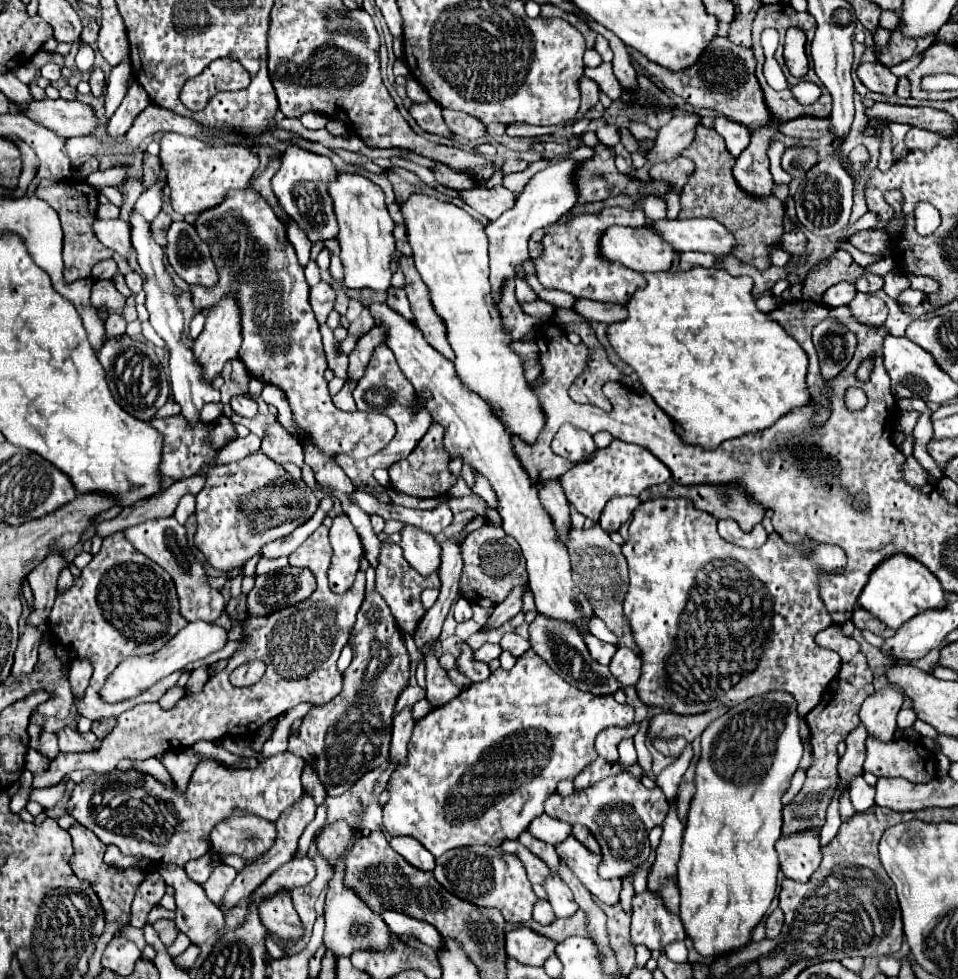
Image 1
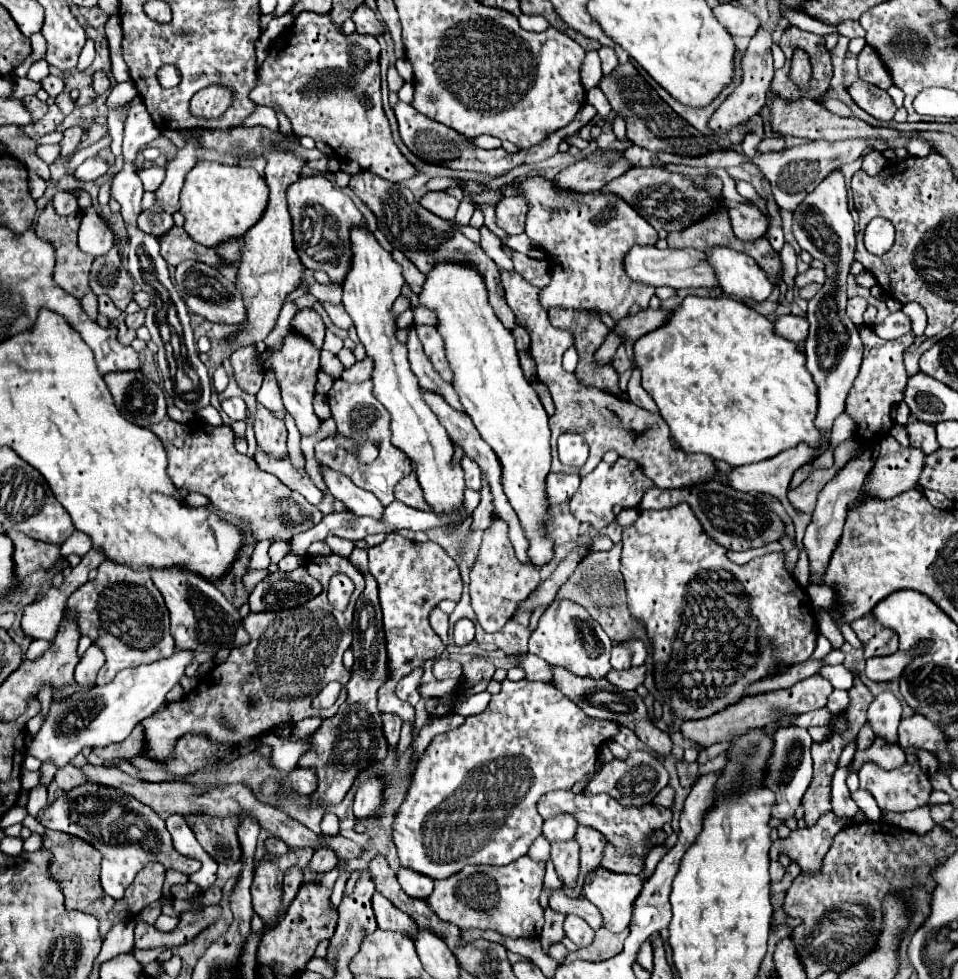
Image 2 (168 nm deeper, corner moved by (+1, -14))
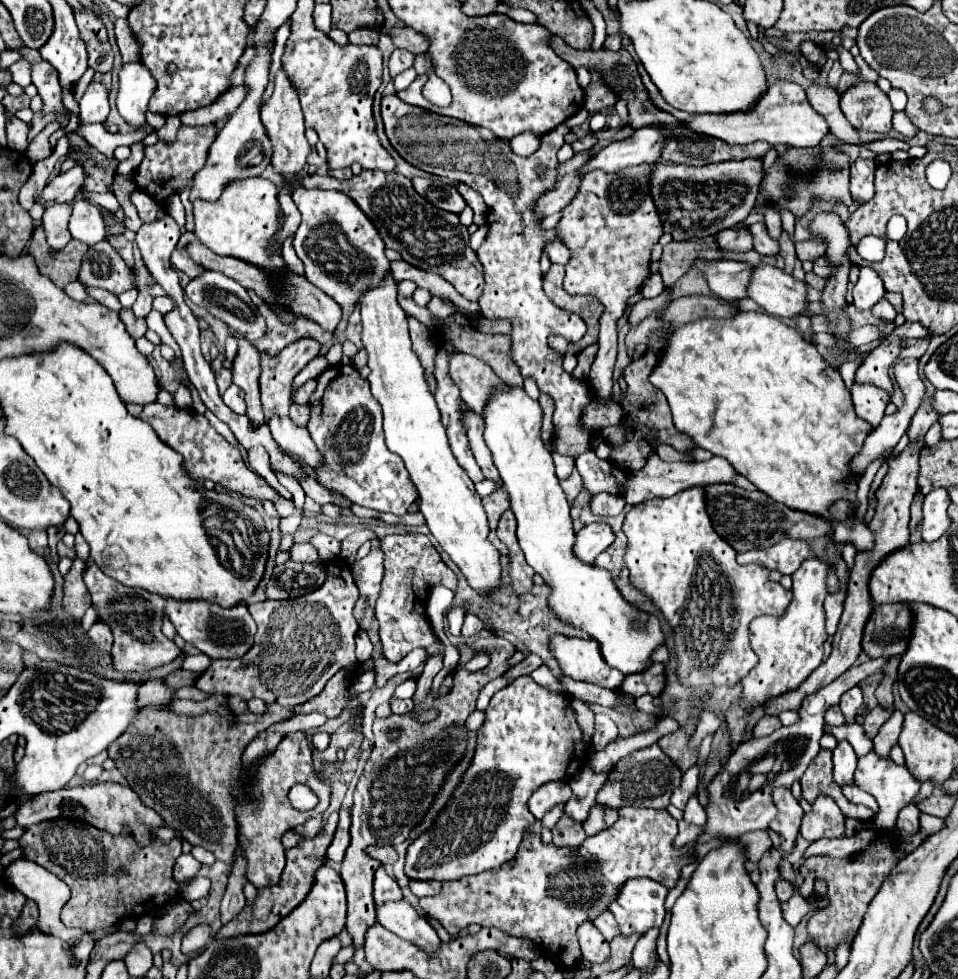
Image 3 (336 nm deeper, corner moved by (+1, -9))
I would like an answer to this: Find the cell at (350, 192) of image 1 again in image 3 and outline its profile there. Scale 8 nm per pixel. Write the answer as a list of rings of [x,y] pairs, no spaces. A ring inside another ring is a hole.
[[[393,276],[385,278],[379,288],[367,290],[359,308],[363,318],[363,346],[369,352],[371,394],[383,410],[387,448],[403,458],[405,468],[419,490],[419,510],[435,540],[459,566],[467,584],[487,598],[501,588],[501,554],[489,542],[491,528],[481,496],[449,450],[445,426],[441,426],[441,414],[429,392],[425,370],[411,348],[407,318],[397,304],[397,284]]]

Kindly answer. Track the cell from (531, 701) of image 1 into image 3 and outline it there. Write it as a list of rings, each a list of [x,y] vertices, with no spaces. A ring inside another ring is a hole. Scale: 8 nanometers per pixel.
[[[519,676],[509,688],[499,690],[485,710],[485,724],[477,732],[477,750],[469,770],[465,772],[453,800],[439,816],[435,826],[411,842],[405,860],[405,874],[409,880],[457,880],[497,868],[515,858],[525,830],[535,822],[529,814],[529,796],[545,782],[571,780],[587,762],[585,744],[581,742],[581,728],[577,726],[575,710],[569,698],[553,694],[535,684],[531,676]]]

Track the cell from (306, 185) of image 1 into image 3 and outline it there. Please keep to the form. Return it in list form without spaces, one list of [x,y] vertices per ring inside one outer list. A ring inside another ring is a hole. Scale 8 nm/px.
[[[297,186],[293,200],[301,212],[301,226],[295,234],[293,248],[305,266],[305,278],[325,290],[341,308],[347,320],[365,290],[375,288],[391,272],[385,256],[385,244],[375,226],[361,214],[347,194],[327,190],[305,190]]]

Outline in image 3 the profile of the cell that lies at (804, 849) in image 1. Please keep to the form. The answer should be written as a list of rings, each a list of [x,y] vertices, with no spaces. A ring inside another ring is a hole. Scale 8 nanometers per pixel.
[[[819,794],[811,804],[811,812],[803,816],[801,836],[809,842],[821,838],[839,838],[845,832],[843,812],[835,804],[835,800],[827,794]]]

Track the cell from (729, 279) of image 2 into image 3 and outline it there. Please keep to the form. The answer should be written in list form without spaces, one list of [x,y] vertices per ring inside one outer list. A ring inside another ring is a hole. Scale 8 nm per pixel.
[[[765,264],[755,266],[755,274],[749,284],[749,298],[753,298],[765,312],[777,314],[779,318],[789,318],[789,320],[805,314],[807,304],[809,304],[805,282],[799,282],[791,274],[785,274],[783,270],[773,268],[773,266],[765,266]]]

